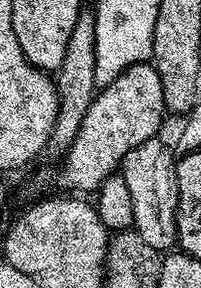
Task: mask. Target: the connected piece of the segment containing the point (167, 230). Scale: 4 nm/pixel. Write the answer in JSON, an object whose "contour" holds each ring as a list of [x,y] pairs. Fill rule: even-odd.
{"contour":[[[155,139],[140,143],[140,147],[130,151],[120,166],[120,176],[124,183],[128,183],[128,191],[132,194],[132,229],[157,251],[173,250],[178,243],[178,184],[175,160],[175,150],[171,146],[169,149],[162,139]]]}

